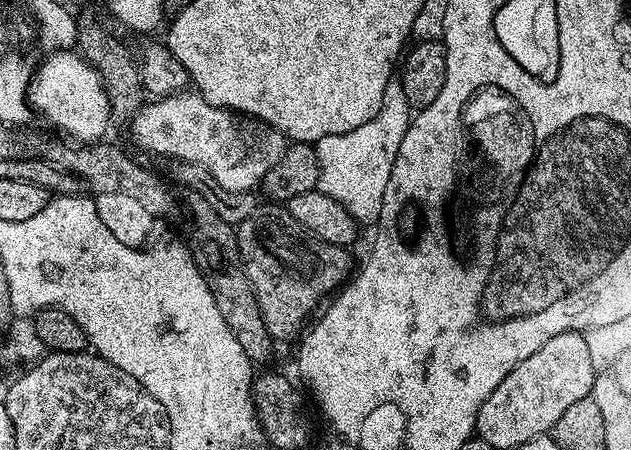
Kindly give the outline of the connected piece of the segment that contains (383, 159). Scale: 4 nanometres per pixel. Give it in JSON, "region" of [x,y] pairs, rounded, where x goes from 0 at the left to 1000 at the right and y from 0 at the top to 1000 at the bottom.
{"region":[[[618,189],[610,202],[607,233],[588,269],[542,300],[512,304],[499,322],[502,364],[501,422],[531,438],[559,476],[561,484],[596,498],[607,456],[607,420],[620,393],[632,322],[648,284],[651,240],[640,191]]]}

